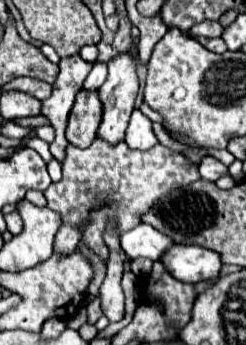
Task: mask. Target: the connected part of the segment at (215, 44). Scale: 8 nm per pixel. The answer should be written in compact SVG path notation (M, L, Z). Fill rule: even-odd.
M198 37L198 41L206 47L206 49L210 49L210 51L216 51L216 53L224 53L228 47L226 47L226 43L220 39L220 37L216 37L216 39L208 39L208 37Z

